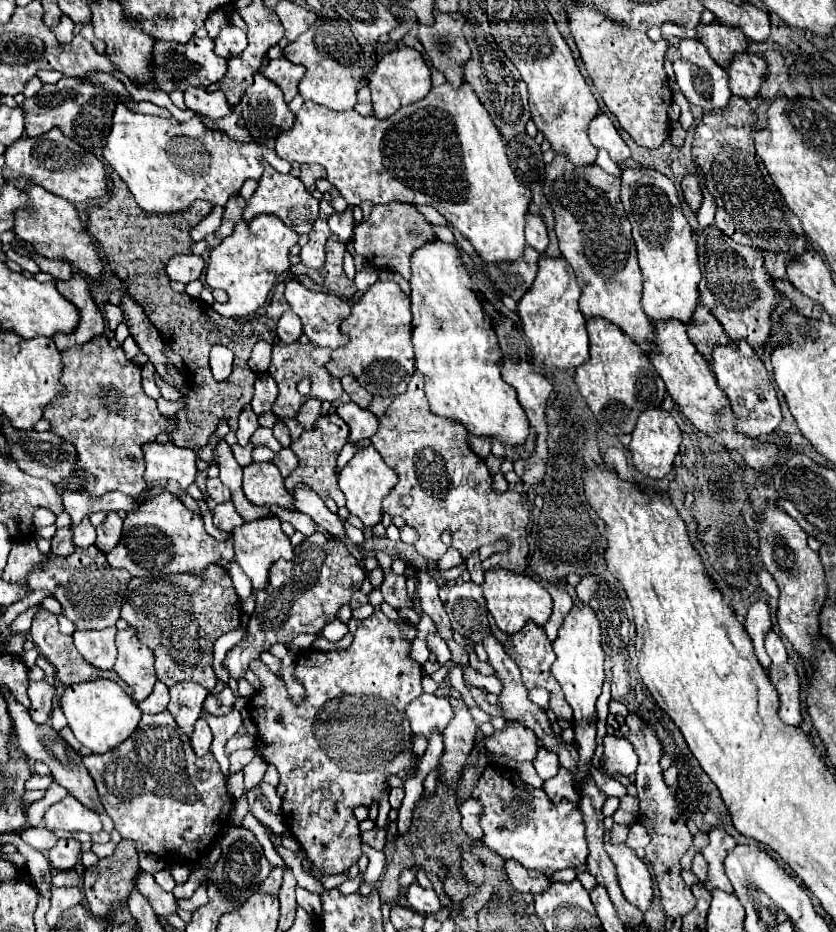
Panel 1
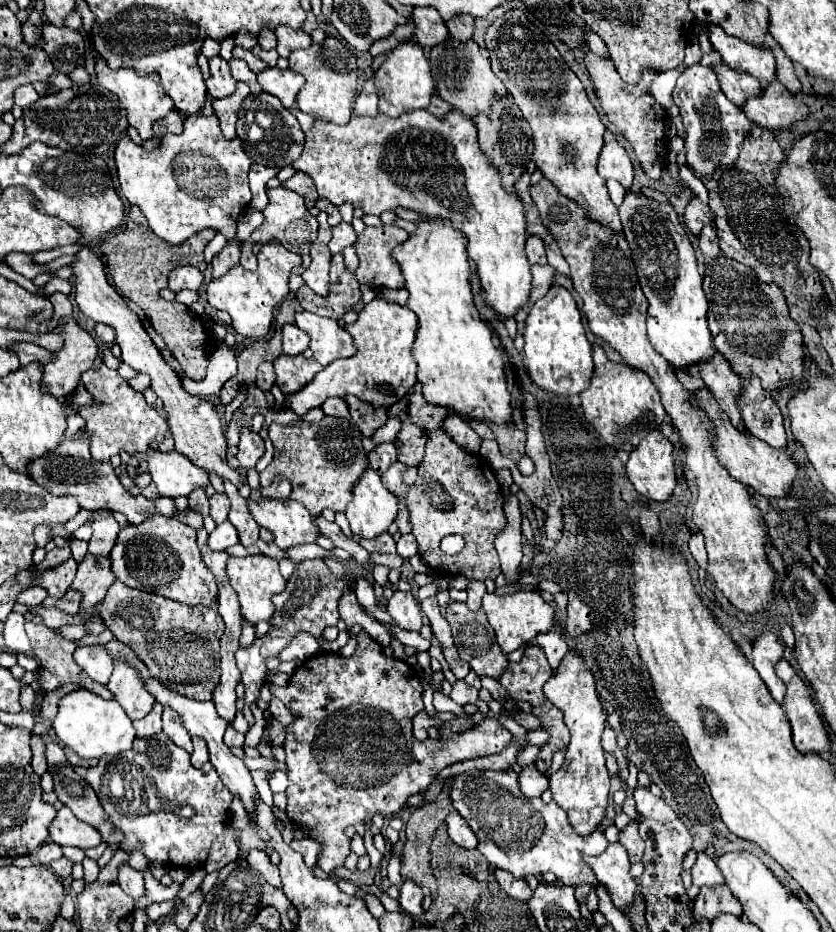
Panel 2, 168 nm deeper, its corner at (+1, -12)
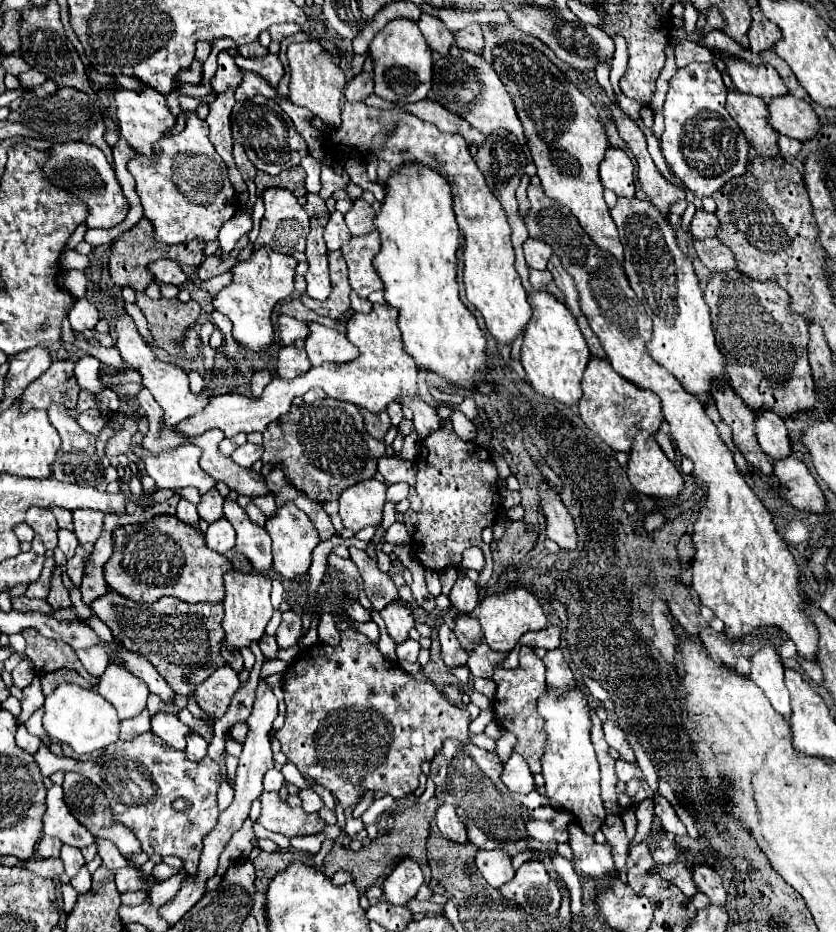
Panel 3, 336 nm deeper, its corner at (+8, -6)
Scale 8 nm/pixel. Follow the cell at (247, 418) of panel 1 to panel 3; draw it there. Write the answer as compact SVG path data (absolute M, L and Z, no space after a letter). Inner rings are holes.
M245 442L243 446L239 446L239 448L231 454L231 458L233 458L235 464L239 464L239 466L243 466L243 468L251 468L253 462L257 462L257 460L261 458L261 454L263 454L263 446Z

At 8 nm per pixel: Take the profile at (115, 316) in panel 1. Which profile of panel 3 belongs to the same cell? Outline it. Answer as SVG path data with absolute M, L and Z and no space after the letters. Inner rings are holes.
M77 300L75 306L69 312L69 322L71 328L77 332L85 332L85 330L93 330L99 322L99 312L97 308L89 302L89 300Z

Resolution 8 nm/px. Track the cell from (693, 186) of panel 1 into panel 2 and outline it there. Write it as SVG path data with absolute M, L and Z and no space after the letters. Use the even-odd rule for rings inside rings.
M692 198L690 204L688 204L688 208L686 208L686 212L684 212L684 222L686 222L688 230L694 236L698 236L704 226L714 224L714 214L712 214L712 210L710 210L708 204L700 202L698 198Z

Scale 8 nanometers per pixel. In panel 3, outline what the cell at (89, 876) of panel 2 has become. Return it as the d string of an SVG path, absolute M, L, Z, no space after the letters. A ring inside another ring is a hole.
M83 866L83 868L79 870L79 874L71 880L71 884L73 884L73 888L75 888L79 894L87 892L87 890L91 888L91 874L89 874L89 870Z

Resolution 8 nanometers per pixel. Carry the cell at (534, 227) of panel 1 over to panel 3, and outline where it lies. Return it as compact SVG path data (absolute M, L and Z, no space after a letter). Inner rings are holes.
M527 238L523 242L523 250L525 250L525 260L527 260L527 266L531 268L537 268L537 270L545 270L547 266L547 260L551 256L551 246L543 240L535 240L535 238Z

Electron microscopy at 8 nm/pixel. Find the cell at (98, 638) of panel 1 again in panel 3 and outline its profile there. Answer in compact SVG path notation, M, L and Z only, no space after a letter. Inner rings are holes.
M93 646L93 648L87 648L87 650L77 650L77 656L79 656L83 668L95 678L99 678L109 664L107 652L101 646Z

